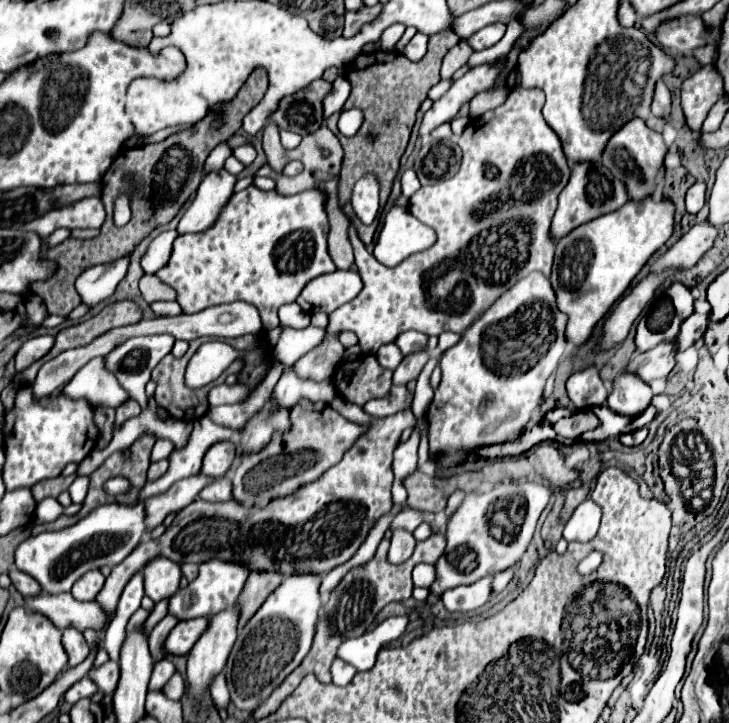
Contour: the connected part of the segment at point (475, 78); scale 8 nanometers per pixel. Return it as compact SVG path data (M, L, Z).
M500 60L496 64L482 64L472 68L470 72L466 72L462 78L454 80L450 90L434 102L434 106L424 114L424 120L420 124L420 136L428 136L432 134L434 128L438 128L444 122L450 122L458 110L472 100L474 94L488 90L494 86L494 80L500 72L500 68L504 66L506 60Z

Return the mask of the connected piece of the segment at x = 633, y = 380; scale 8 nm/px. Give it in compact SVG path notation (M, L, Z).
M622 372L614 380L614 390L606 400L606 406L622 416L640 416L652 400L652 390L638 376Z

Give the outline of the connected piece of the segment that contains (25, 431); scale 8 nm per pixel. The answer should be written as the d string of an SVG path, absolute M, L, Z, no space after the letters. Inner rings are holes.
M22 386L16 396L16 406L8 412L6 428L4 428L4 448L6 448L6 464L4 464L4 484L6 490L14 488L32 488L36 482L44 478L56 478L62 474L68 462L82 462L96 444L96 434L92 430L92 406L88 400L70 400L62 394L54 394L42 400L32 400L30 386Z

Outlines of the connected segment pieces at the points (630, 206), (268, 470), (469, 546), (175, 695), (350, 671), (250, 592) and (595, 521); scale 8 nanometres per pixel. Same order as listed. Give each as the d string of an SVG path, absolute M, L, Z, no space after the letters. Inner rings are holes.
M646 198L642 202L626 202L620 210L574 228L568 236L560 240L560 244L556 244L550 282L556 292L556 306L560 308L560 312L568 316L566 340L570 344L584 346L592 338L600 320L604 320L604 316L612 310L612 306L622 298L622 294L628 290L630 282L636 278L642 266L650 260L650 256L656 250L660 250L666 244L666 240L672 234L672 224L674 224L674 206L668 200L654 202L654 198Z
M300 400L290 408L292 428L284 436L272 436L272 440L260 452L248 452L240 458L234 470L234 500L240 504L256 504L264 508L270 500L290 496L300 486L318 480L330 466L340 462L342 454L364 432L362 426L344 420L328 404Z
M530 482L530 486L524 486L524 488L512 486L512 490L506 492L506 496L516 496L516 494L520 494L522 500L524 500L526 516L524 516L522 526L510 536L508 542L500 542L490 534L490 520L488 520L490 506L498 498L504 496L504 490L502 492L494 490L494 492L488 492L488 494L466 494L462 506L448 520L448 530L446 530L448 546L446 546L446 552L436 562L436 580L432 584L432 592L442 594L446 588L454 588L454 586L460 586L460 584L472 584L486 574L496 574L504 568L514 566L522 558L526 546L532 540L536 522L538 522L542 510L546 508L552 492L550 492L550 488L546 488L542 484Z
M174 674L168 684L162 688L162 692L170 698L170 700L180 700L184 694L184 678L180 674Z
M336 658L336 660L332 662L330 672L332 672L332 684L336 684L336 686L346 686L346 684L354 678L356 668L352 668L352 665L348 664L348 662Z
M252 572L248 576L248 584L244 584L244 592L238 596L238 608L240 608L240 622L238 630L246 626L246 622L256 614L256 610L262 606L262 602L282 584L284 576L276 572Z
M586 498L566 522L562 530L562 538L566 542L590 542L598 534L600 516L602 516L602 508L594 504L590 498Z

